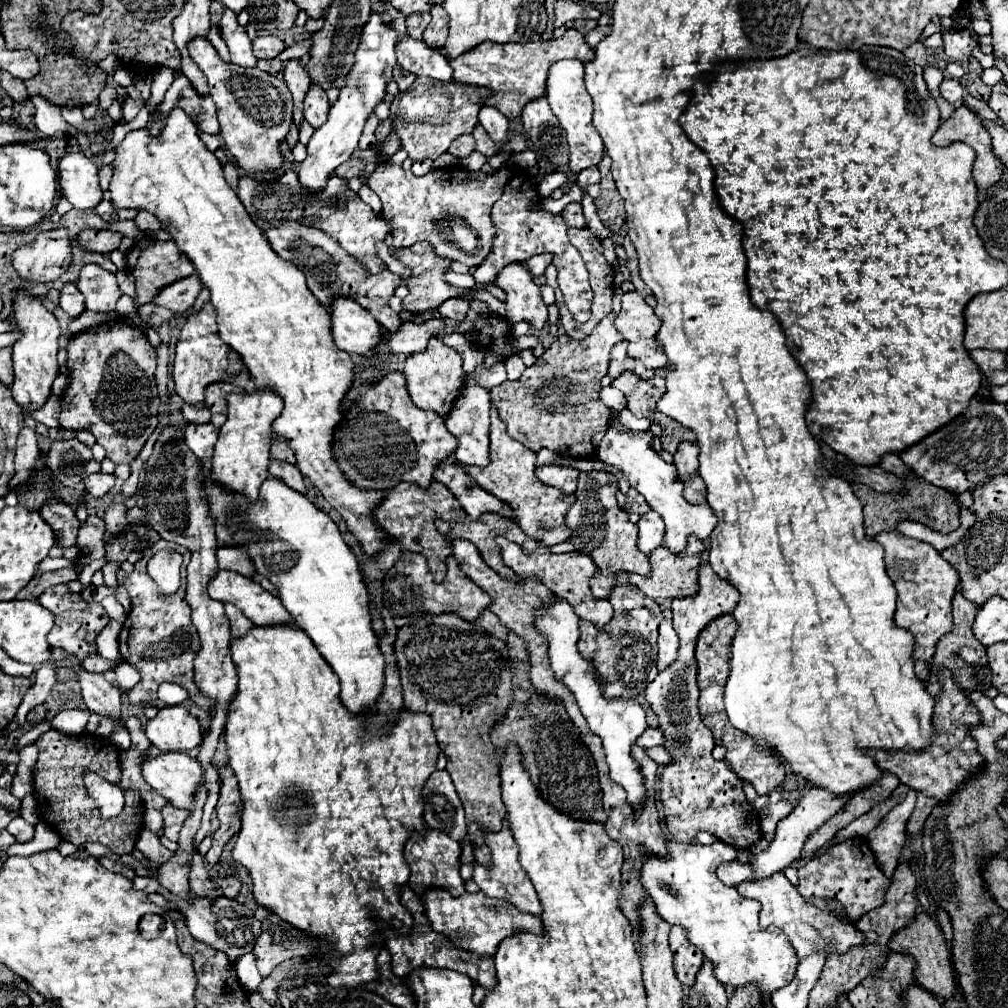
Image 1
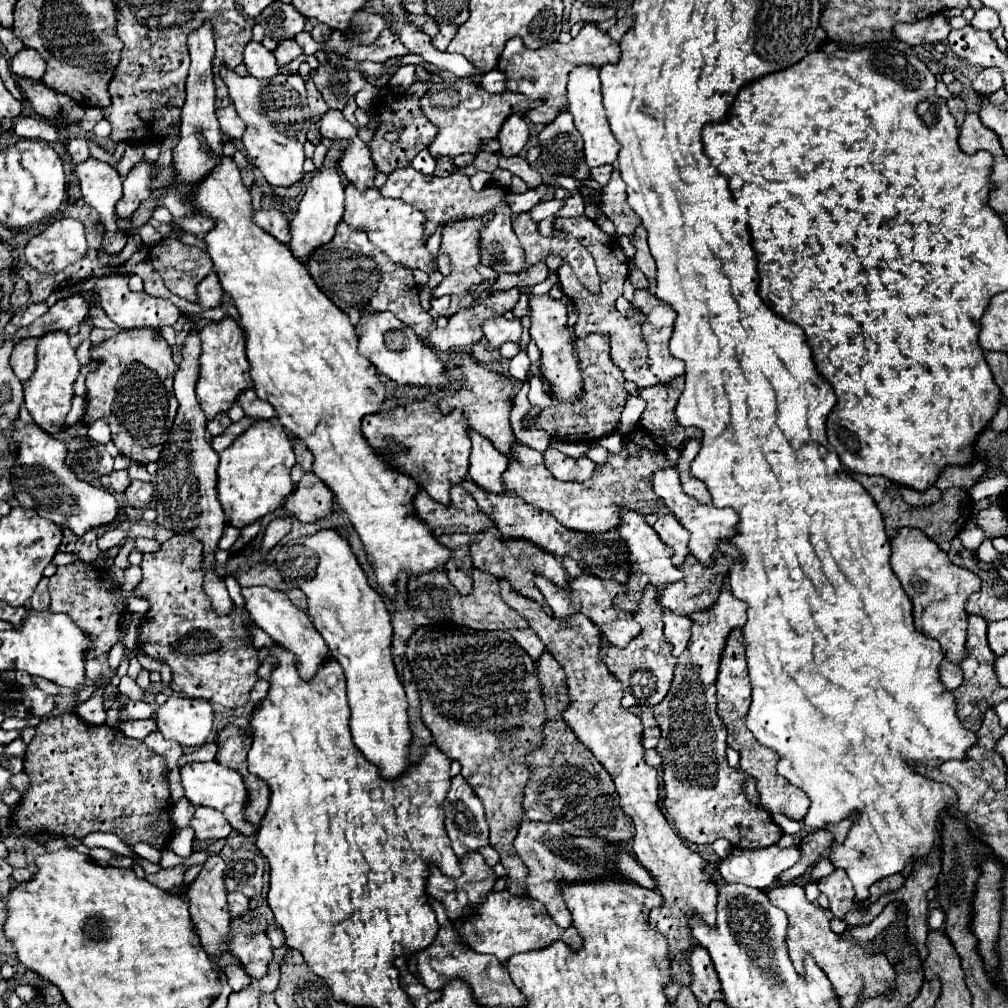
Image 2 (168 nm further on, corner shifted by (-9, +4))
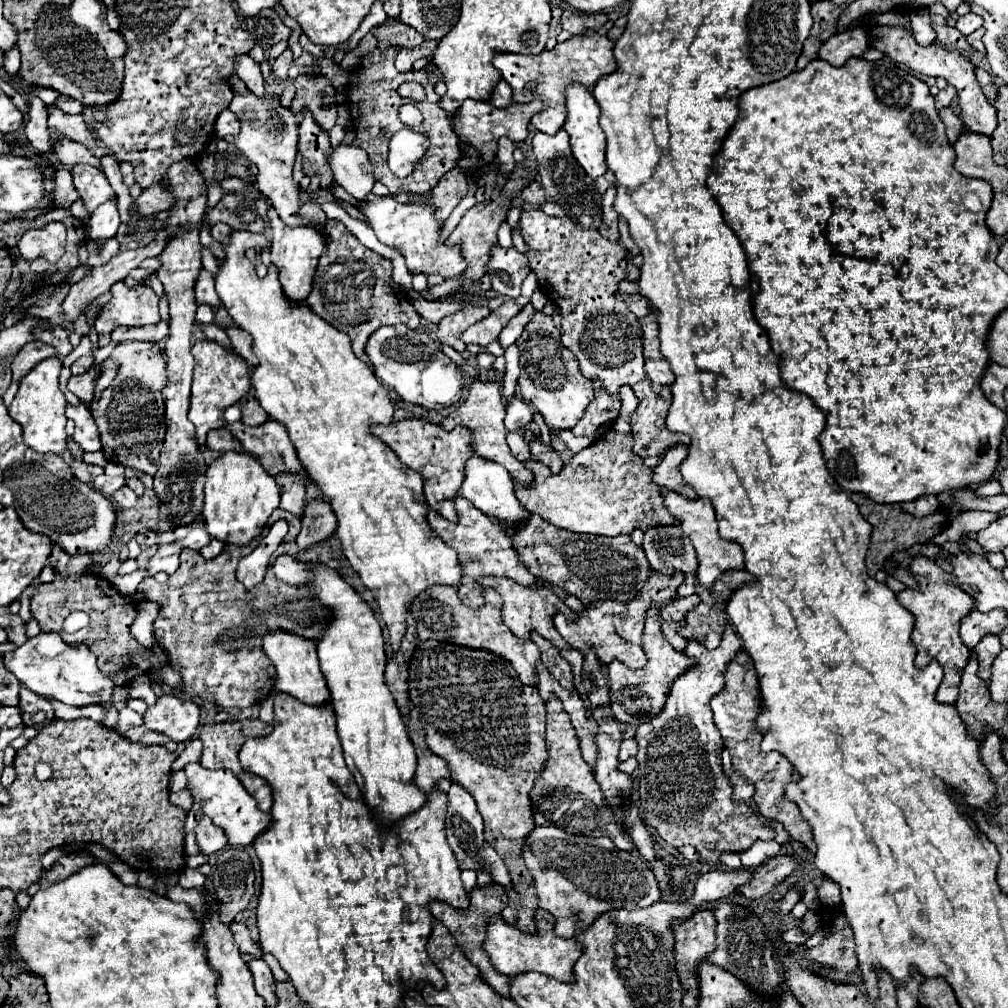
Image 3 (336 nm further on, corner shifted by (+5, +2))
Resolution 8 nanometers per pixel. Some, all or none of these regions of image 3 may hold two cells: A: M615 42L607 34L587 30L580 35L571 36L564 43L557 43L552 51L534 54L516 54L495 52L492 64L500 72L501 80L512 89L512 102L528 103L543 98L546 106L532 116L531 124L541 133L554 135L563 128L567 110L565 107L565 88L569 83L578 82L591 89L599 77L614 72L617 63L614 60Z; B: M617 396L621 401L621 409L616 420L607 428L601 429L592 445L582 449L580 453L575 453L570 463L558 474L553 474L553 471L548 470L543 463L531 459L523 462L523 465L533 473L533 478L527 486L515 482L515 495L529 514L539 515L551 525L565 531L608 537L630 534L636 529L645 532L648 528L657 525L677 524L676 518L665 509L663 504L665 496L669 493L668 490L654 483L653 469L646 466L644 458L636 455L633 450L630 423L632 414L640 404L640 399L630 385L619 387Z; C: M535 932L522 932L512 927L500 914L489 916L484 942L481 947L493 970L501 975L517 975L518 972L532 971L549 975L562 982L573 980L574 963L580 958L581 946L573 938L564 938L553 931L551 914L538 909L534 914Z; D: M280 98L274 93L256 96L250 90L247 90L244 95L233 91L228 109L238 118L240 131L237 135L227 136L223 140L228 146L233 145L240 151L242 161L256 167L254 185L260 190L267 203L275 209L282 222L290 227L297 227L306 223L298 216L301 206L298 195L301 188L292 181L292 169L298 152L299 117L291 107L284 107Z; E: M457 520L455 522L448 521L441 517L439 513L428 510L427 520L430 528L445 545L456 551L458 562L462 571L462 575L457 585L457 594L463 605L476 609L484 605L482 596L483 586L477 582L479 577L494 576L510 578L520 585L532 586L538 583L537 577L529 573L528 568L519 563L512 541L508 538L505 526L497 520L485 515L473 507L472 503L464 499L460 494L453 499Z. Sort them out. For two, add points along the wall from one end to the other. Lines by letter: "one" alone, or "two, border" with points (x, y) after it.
A: one
B: one
C: one
D: one
E: one

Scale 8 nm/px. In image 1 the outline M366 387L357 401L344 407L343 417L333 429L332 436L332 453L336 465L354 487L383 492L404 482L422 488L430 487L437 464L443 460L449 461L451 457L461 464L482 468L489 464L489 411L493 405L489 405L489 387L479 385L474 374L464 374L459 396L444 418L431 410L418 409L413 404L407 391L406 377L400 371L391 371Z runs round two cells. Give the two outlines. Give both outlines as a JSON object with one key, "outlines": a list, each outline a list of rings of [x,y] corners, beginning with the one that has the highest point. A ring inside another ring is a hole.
{"outlines":[[[[391,371],[366,387],[357,401],[344,407],[343,417],[333,429],[332,453],[337,467],[354,487],[361,489],[384,492],[404,482],[430,487],[437,464],[449,461],[458,444],[456,437],[447,429],[444,418],[413,404],[407,391],[406,377],[400,371]]],[[[465,373],[462,386],[456,401],[453,401],[449,414],[444,417],[447,429],[457,439],[454,458],[461,464],[480,466],[489,464],[489,411],[493,405],[489,405],[489,387],[479,385],[476,376]]]]}

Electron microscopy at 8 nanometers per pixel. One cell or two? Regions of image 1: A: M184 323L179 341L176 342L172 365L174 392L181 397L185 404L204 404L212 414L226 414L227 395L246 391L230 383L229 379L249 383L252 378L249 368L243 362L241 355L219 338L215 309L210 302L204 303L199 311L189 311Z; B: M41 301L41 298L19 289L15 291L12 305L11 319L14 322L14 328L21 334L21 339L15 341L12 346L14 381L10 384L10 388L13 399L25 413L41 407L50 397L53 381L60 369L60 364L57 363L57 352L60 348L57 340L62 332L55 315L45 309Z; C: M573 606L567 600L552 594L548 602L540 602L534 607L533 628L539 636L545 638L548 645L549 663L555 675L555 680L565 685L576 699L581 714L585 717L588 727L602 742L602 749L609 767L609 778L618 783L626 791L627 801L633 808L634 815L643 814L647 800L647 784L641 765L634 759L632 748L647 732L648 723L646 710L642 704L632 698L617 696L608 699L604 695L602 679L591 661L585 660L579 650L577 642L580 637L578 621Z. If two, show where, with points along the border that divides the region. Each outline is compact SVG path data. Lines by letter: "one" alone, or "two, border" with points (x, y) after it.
A: two, border (228, 381), (218, 380), (209, 382), (203, 388), (204, 403)
B: one
C: one

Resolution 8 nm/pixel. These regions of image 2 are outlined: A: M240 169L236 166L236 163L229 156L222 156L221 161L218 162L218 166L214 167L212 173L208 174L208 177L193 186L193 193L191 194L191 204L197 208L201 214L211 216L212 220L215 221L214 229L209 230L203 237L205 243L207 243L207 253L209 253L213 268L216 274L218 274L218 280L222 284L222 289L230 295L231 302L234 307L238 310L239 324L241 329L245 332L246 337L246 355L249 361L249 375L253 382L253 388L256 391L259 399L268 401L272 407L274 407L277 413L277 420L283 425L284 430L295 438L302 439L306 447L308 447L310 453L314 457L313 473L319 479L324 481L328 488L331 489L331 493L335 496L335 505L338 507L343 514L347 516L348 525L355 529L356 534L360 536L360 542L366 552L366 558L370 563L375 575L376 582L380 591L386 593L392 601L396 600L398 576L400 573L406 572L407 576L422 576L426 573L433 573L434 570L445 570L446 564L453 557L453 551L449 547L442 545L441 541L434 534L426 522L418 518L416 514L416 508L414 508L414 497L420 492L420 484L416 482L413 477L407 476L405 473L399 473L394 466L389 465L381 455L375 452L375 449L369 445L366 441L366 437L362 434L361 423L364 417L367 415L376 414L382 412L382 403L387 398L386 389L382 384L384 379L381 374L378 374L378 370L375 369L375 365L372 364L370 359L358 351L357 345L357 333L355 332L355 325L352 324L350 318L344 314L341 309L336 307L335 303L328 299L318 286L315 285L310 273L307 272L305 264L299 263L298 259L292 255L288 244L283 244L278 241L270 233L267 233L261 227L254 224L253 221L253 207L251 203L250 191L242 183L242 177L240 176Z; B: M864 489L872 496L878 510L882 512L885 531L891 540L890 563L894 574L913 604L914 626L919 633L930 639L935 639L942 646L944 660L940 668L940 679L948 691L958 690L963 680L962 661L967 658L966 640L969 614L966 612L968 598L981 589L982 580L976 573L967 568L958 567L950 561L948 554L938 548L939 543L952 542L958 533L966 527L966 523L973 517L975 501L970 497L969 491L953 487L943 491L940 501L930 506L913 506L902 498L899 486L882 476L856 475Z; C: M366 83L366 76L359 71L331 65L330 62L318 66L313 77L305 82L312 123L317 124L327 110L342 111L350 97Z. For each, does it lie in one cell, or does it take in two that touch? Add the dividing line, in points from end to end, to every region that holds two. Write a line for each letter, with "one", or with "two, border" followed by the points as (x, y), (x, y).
A: one
B: two, border (892, 540), (903, 527), (915, 527), (937, 544)
C: two, border (311, 79), (320, 94), (329, 109)

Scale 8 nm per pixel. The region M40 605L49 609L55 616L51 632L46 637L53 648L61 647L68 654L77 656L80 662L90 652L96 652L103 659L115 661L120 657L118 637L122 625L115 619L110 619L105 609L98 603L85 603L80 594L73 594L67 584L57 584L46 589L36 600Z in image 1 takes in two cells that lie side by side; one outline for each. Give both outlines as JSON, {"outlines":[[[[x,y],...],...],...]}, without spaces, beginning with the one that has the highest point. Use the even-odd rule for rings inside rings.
{"outlines":[[[[57,584],[49,587],[36,601],[49,609],[55,616],[51,632],[46,637],[52,648],[61,647],[68,654],[77,656],[80,662],[83,662],[84,657],[88,653],[96,652],[94,645],[96,635],[110,622],[109,615],[107,615],[107,612],[105,612],[105,609],[103,609],[99,602],[93,604],[85,603],[80,594],[71,593],[67,584]]],[[[110,619],[110,622],[105,625],[105,628],[101,629],[100,633],[97,633],[94,645],[96,653],[103,659],[109,661],[115,661],[120,657],[118,637],[120,635],[122,625],[115,619]]]]}

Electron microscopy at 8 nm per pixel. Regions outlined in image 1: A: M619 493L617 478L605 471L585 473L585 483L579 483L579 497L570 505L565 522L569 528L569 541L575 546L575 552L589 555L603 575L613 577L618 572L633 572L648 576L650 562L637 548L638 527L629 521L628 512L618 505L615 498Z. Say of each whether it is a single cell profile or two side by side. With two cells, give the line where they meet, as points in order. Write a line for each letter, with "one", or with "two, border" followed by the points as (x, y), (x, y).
A: one

